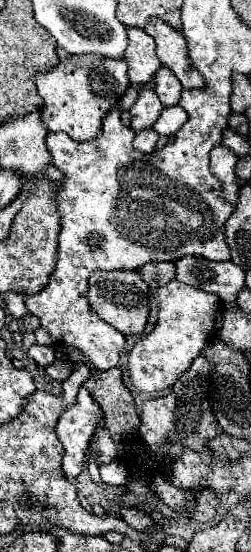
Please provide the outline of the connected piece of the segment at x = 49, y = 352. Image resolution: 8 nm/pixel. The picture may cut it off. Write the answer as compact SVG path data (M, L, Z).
M33 345L33 347L29 349L29 357L31 357L31 359L37 363L37 365L47 367L49 363L53 363L53 361L55 361L55 351L53 351L53 347Z

